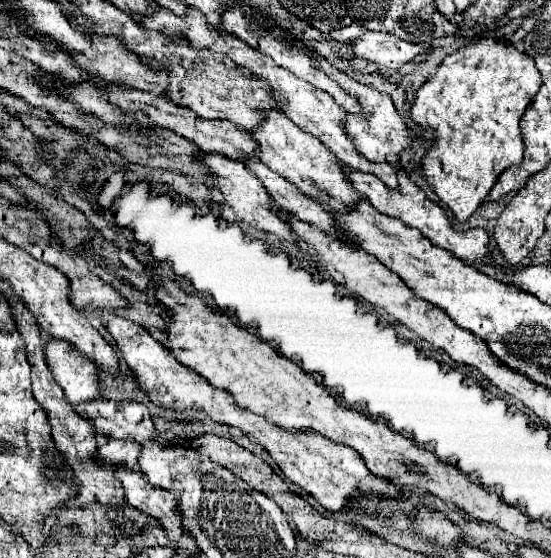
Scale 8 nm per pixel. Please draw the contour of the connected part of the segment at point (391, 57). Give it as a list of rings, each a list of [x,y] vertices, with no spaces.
[[[366,32],[358,40],[352,42],[354,56],[368,58],[384,68],[398,70],[404,64],[412,62],[416,56],[426,54],[430,44],[414,44],[398,40],[398,36],[390,36],[384,32]]]

